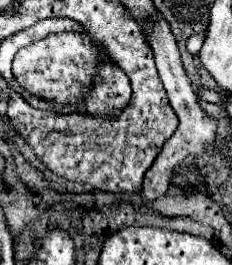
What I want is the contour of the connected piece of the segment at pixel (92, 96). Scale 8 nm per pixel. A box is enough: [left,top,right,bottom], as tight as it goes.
[75,65,131,117]

